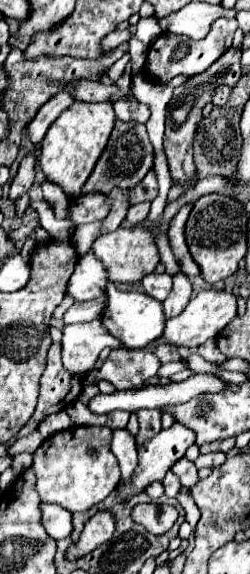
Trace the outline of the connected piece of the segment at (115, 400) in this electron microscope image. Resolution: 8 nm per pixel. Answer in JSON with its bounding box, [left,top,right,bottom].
[89,374,229,414]

